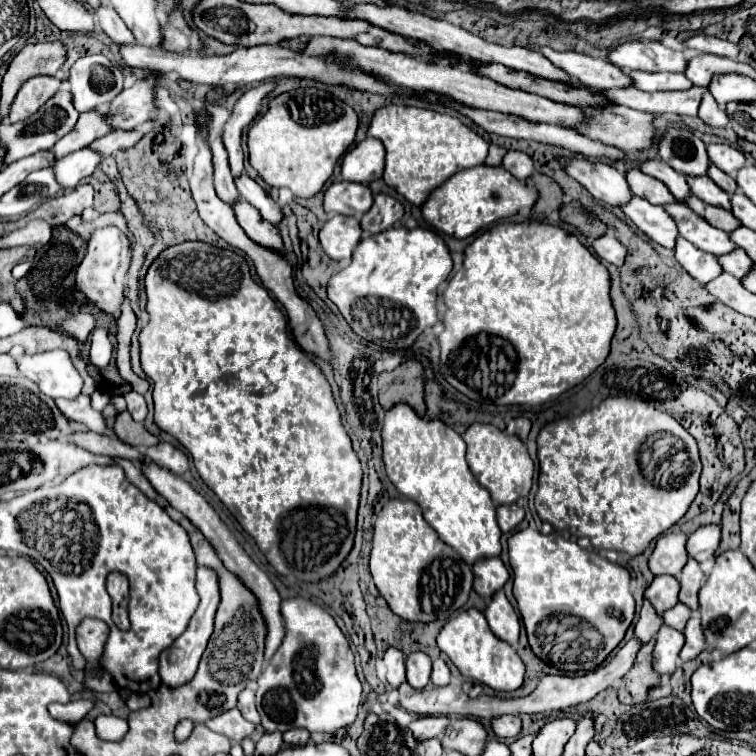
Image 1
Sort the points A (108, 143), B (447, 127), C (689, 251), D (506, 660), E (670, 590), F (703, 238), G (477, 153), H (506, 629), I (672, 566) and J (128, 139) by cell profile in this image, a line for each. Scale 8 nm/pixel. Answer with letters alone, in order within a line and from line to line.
A J
B G
C
D
E
F
H
I

